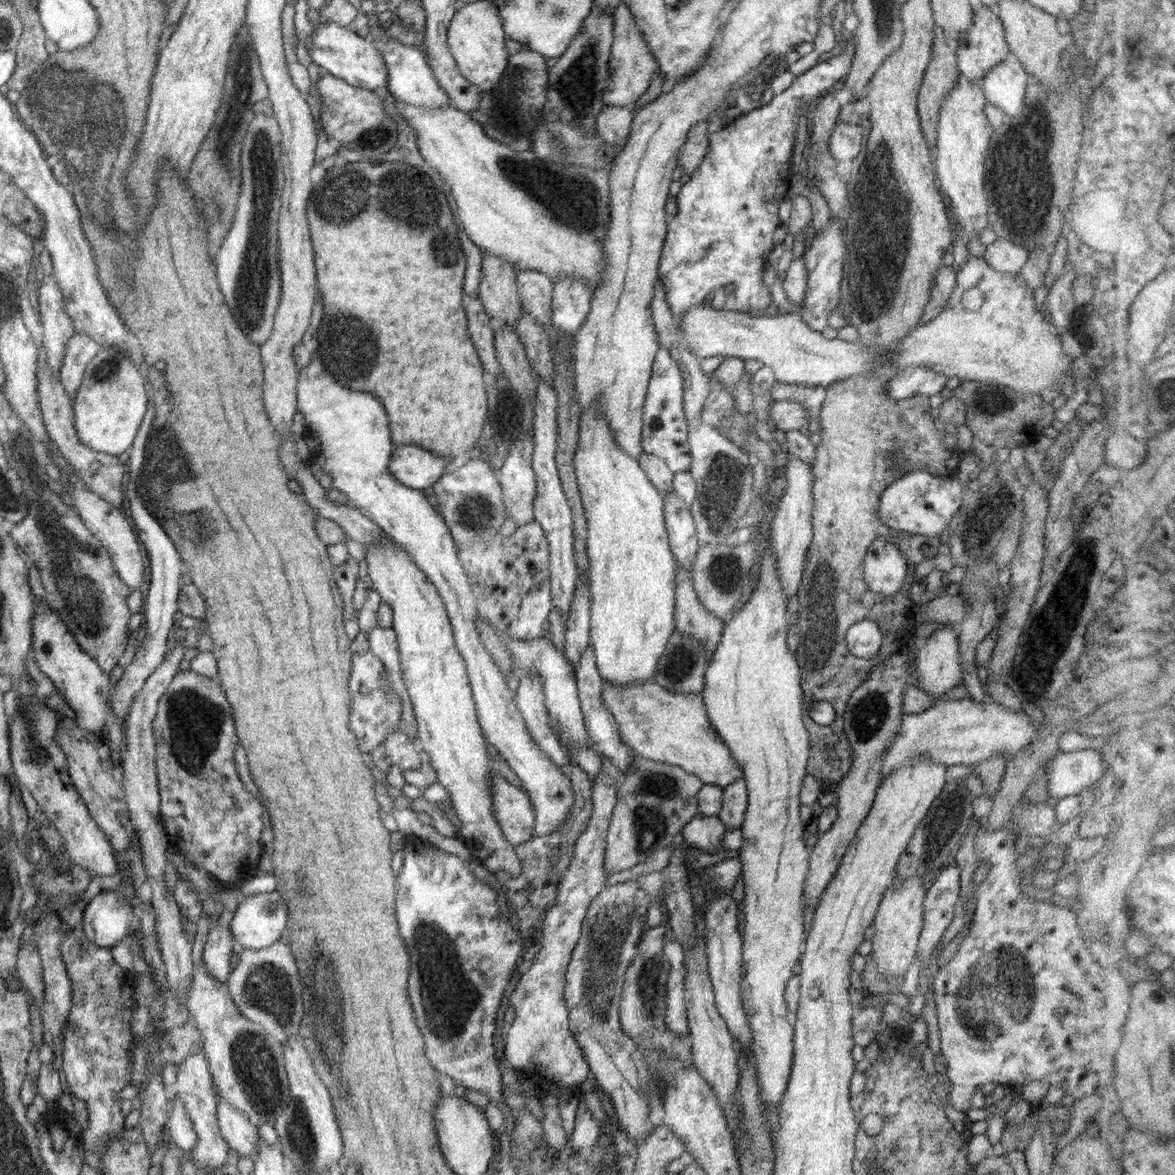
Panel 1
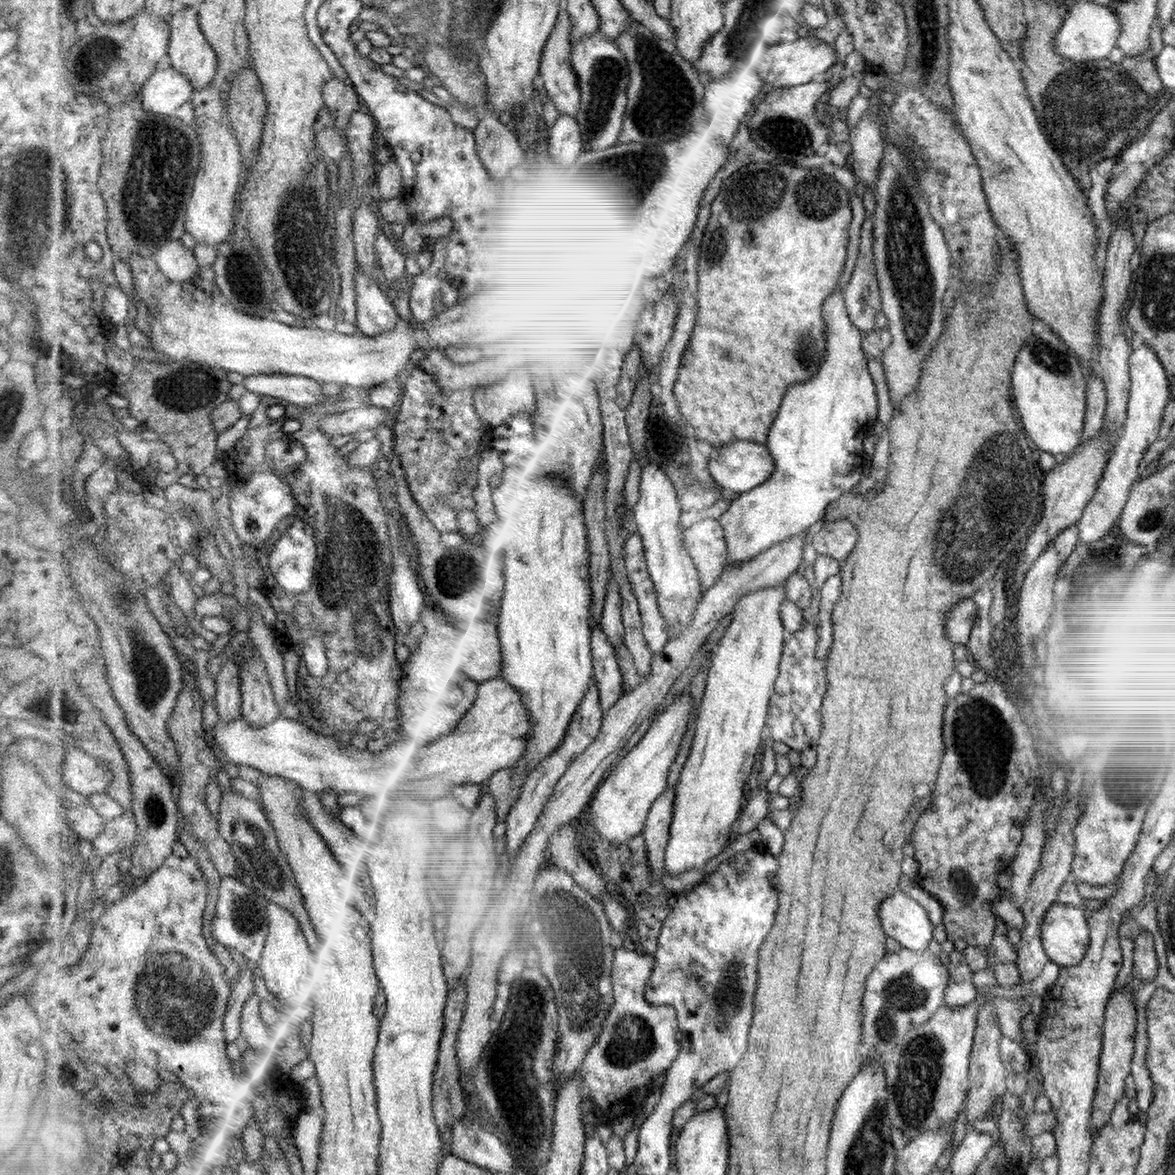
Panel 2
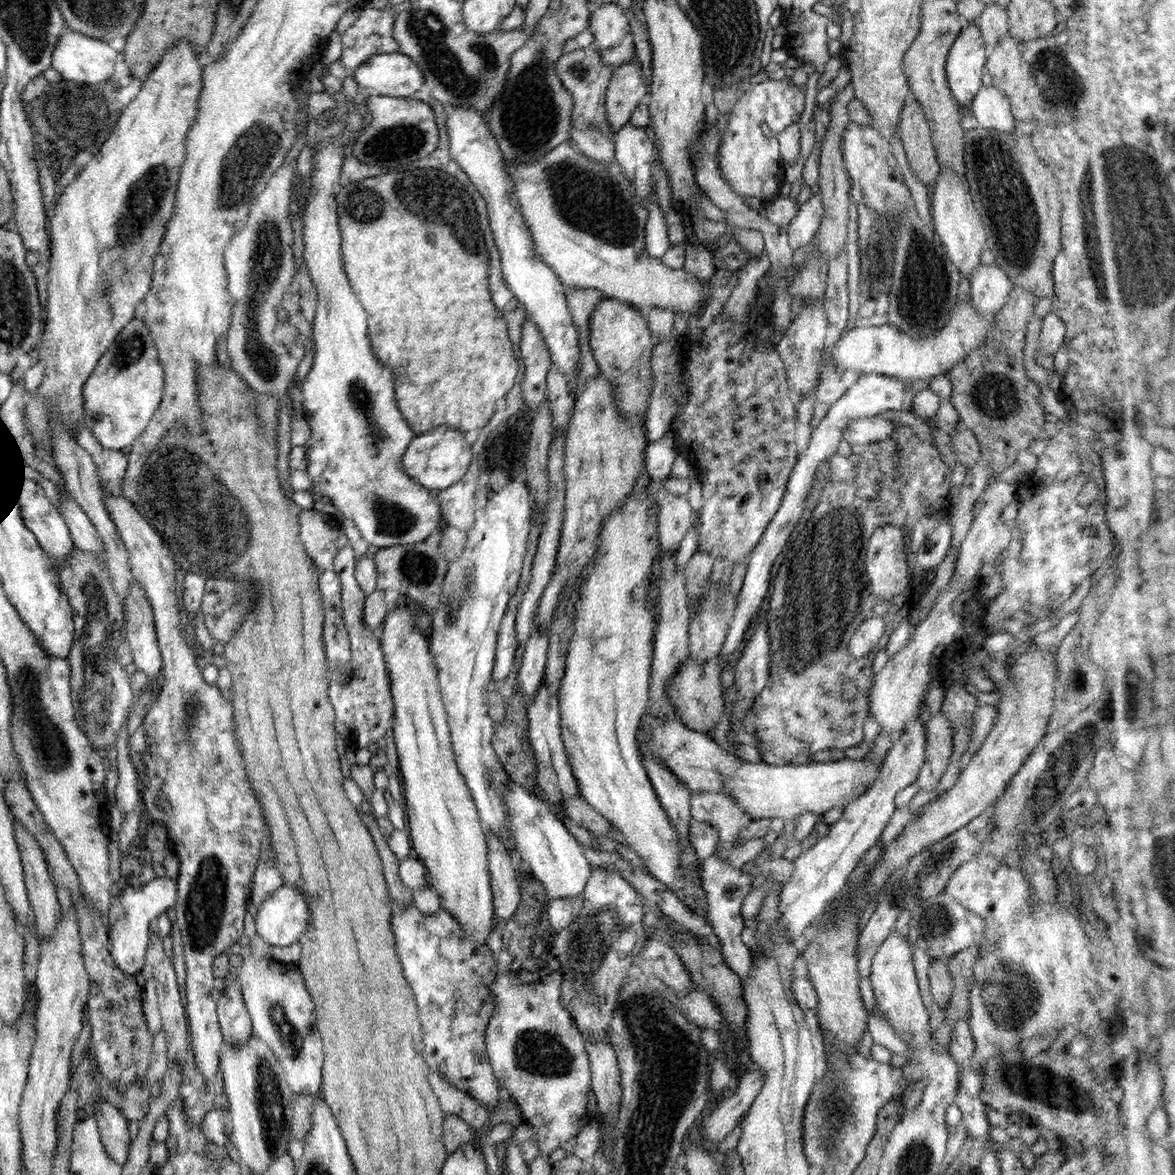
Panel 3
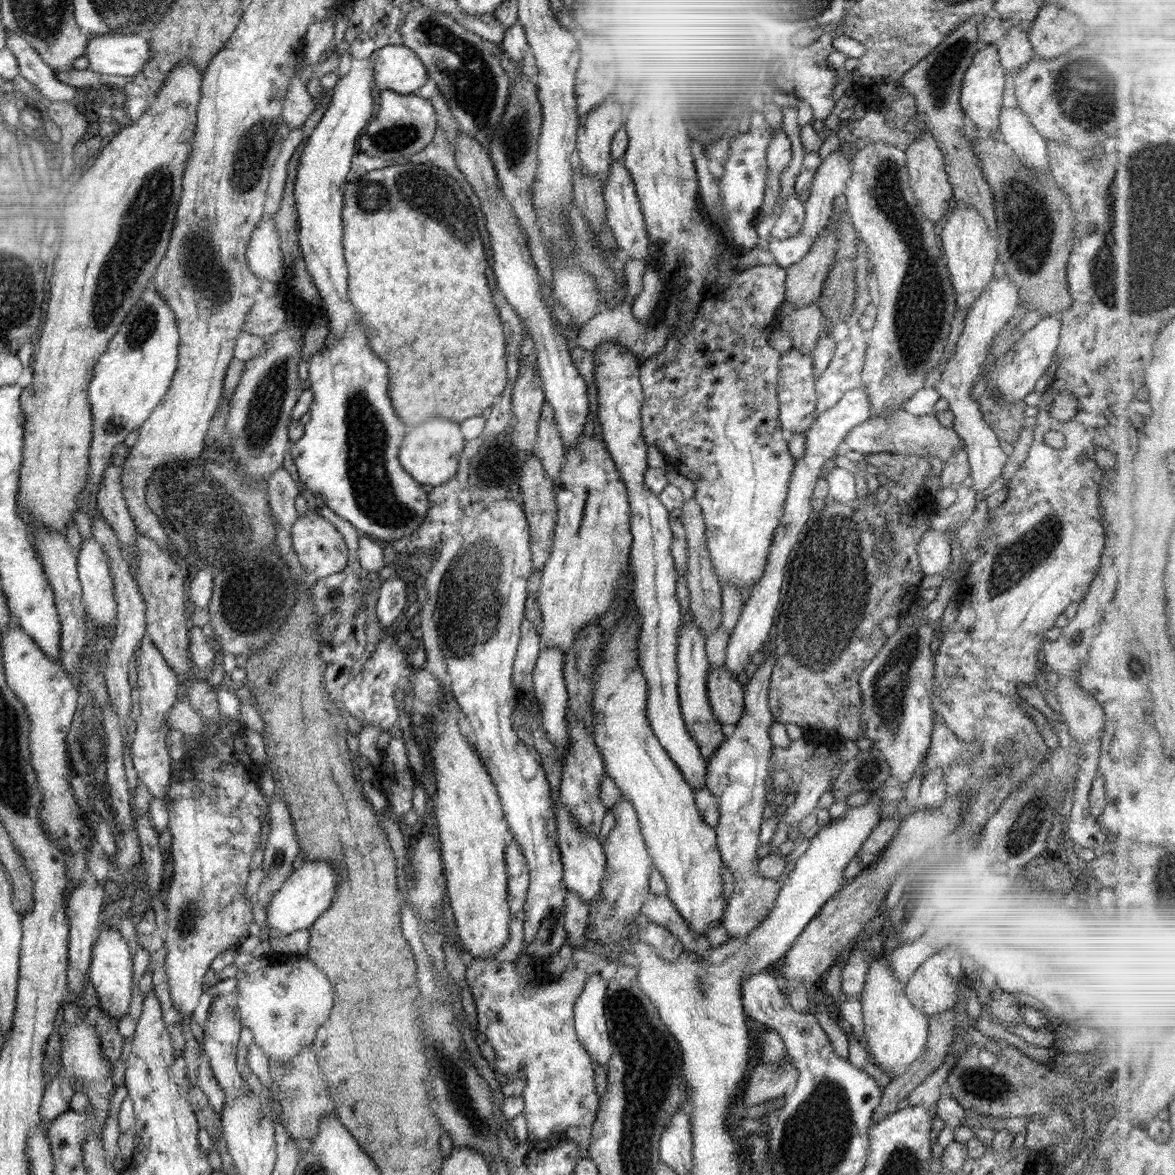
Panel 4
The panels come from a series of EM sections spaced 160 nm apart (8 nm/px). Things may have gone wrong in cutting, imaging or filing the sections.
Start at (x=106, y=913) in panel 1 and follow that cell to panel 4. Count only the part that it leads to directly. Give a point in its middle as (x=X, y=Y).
(x=111, y=970)

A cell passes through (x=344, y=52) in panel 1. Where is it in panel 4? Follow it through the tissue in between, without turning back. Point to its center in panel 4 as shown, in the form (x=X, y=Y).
(x=397, y=69)

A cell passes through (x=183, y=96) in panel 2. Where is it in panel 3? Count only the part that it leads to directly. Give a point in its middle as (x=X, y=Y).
(x=992, y=108)

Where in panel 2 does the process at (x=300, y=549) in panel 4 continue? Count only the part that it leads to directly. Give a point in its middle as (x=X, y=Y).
(x=835, y=539)

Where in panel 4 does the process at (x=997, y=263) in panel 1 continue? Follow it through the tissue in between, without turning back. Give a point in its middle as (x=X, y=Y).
(x=994, y=309)

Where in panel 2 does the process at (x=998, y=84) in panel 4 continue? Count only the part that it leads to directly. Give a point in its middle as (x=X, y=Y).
(x=188, y=50)

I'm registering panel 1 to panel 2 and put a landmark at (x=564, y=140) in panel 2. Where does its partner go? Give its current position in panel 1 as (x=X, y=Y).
(x=619, y=150)

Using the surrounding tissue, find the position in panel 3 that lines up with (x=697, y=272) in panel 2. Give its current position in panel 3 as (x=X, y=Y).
(x=484, y=266)

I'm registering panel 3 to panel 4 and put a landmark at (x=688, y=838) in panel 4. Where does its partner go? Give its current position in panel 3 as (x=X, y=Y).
(x=678, y=857)

